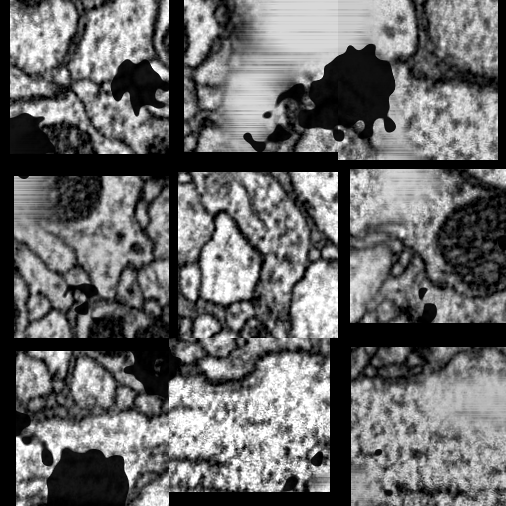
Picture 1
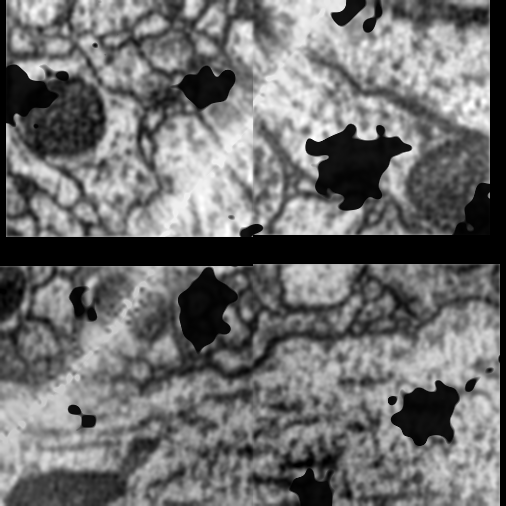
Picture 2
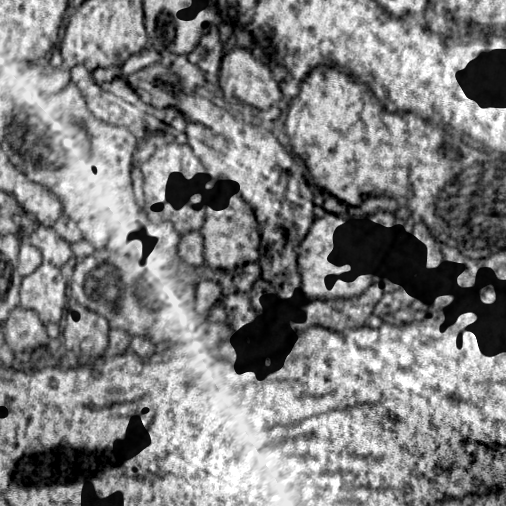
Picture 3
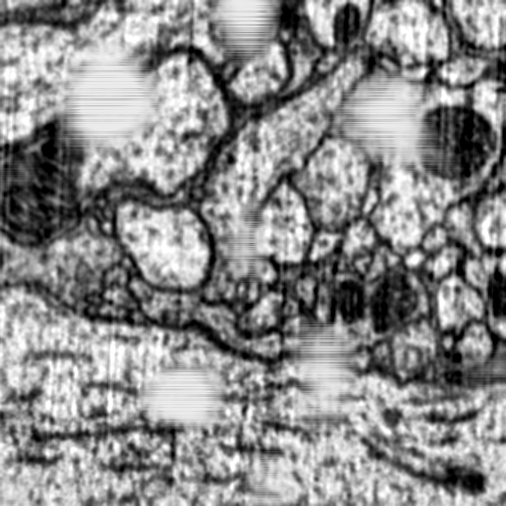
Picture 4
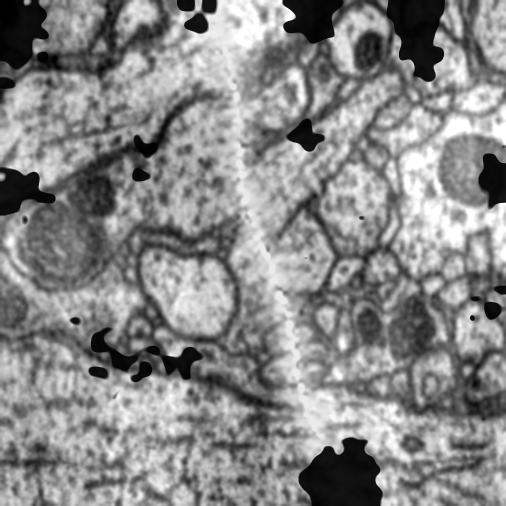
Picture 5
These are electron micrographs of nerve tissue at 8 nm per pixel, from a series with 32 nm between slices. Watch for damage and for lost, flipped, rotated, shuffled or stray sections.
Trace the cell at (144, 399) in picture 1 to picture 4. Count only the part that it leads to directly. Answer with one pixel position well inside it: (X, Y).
(361, 360)

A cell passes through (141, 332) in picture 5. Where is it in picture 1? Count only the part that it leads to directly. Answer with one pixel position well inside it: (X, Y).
(385, 311)

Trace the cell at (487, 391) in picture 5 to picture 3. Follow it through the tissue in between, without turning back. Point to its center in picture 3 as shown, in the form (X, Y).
(23, 332)

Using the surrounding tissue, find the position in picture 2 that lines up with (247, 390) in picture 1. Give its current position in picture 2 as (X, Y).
(258, 375)

